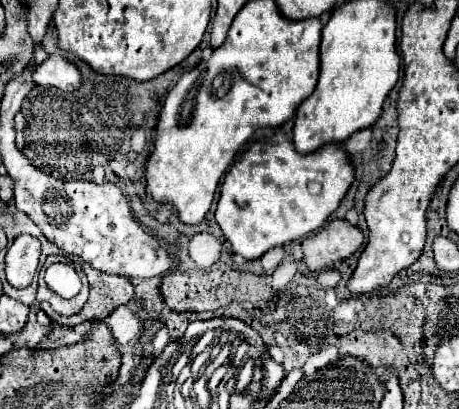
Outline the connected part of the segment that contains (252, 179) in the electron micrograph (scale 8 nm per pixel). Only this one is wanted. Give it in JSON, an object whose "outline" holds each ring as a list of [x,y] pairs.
{"outline":[[[275,133],[271,137],[263,137],[255,141],[239,161],[233,163],[231,171],[225,175],[221,185],[221,197],[217,203],[215,219],[231,243],[231,251],[241,255],[243,259],[259,259],[273,247],[285,245],[287,241],[295,241],[317,231],[329,215],[339,207],[341,199],[345,197],[349,185],[353,181],[353,167],[341,145],[327,145],[311,155],[299,155],[291,141],[283,137],[283,133]]]}

